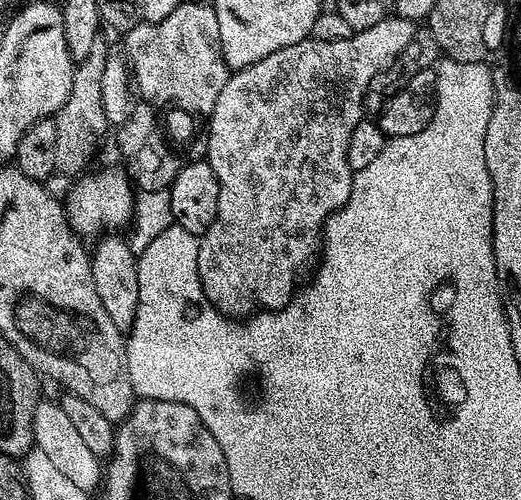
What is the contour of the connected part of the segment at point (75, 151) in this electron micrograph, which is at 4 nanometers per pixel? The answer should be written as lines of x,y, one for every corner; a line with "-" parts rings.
101,39
91,46
87,59
83,59
74,68
71,95
67,95
63,107
55,114
59,131
59,139
55,139
55,170
58,174
84,174
85,164
92,159
97,144
104,139
105,129
110,128
111,124
104,115
102,92
102,78
109,48
110,46

